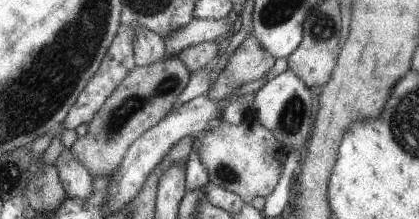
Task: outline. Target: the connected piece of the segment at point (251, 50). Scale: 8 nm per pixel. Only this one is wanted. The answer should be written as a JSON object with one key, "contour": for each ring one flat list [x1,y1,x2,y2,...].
{"contour":[[248,35,238,49,231,54,225,70,215,81,214,87,204,93,205,97,216,101,228,99,243,85,267,75,276,60,262,48,255,36]]}

